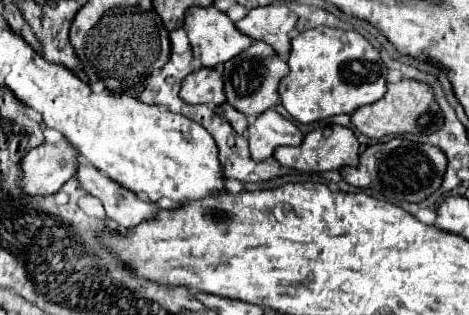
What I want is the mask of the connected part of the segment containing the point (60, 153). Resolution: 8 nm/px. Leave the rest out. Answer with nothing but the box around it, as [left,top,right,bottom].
[19,139,77,197]

